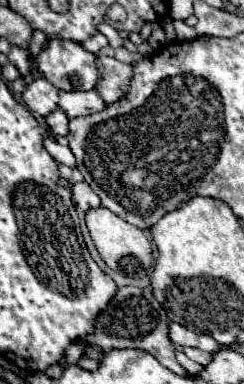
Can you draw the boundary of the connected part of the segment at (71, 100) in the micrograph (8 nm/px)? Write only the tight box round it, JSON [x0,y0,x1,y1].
[59,90,105,116]

